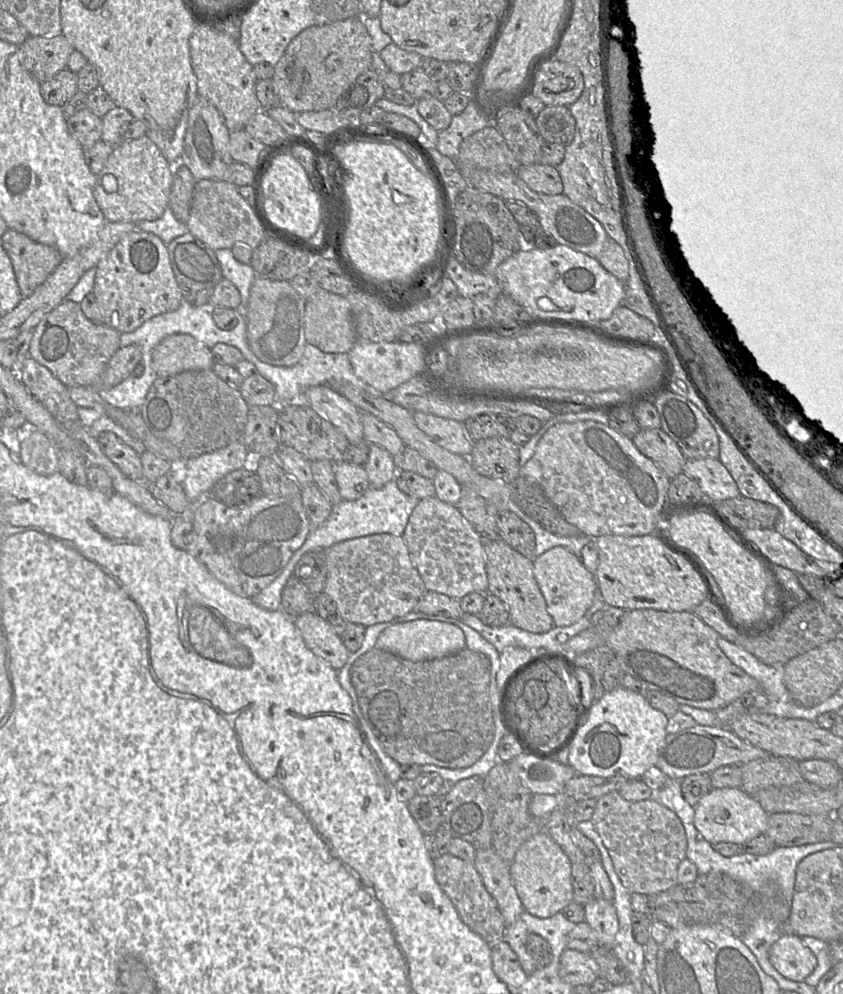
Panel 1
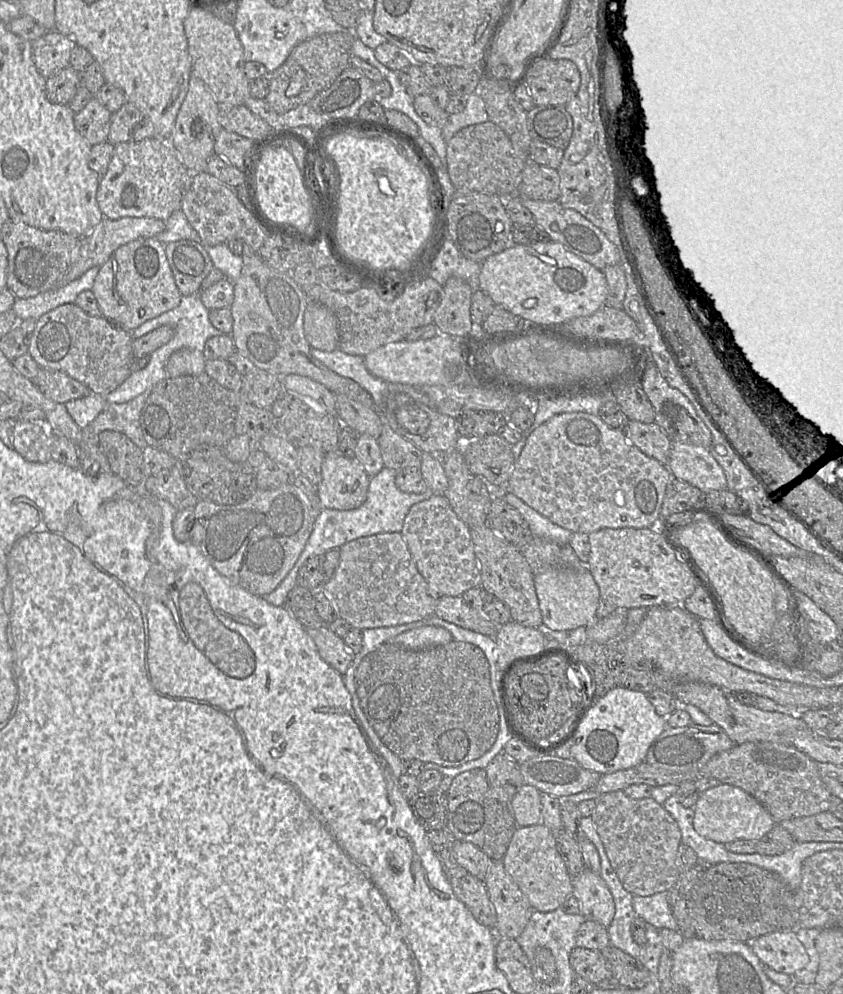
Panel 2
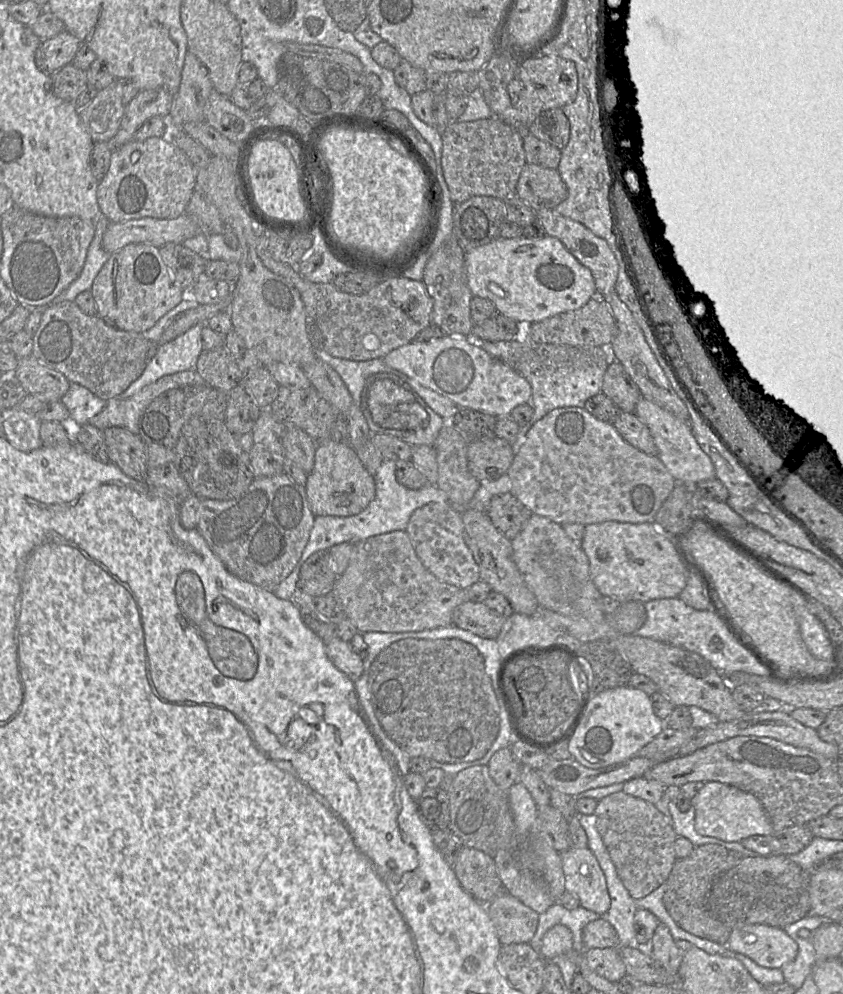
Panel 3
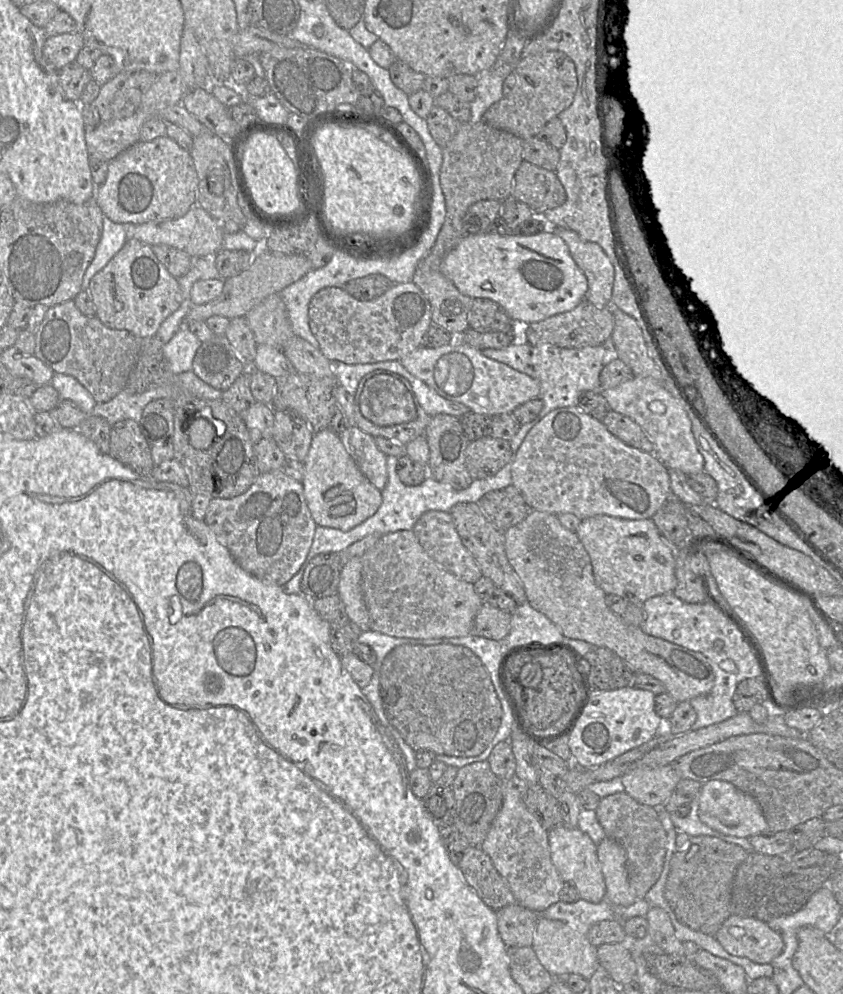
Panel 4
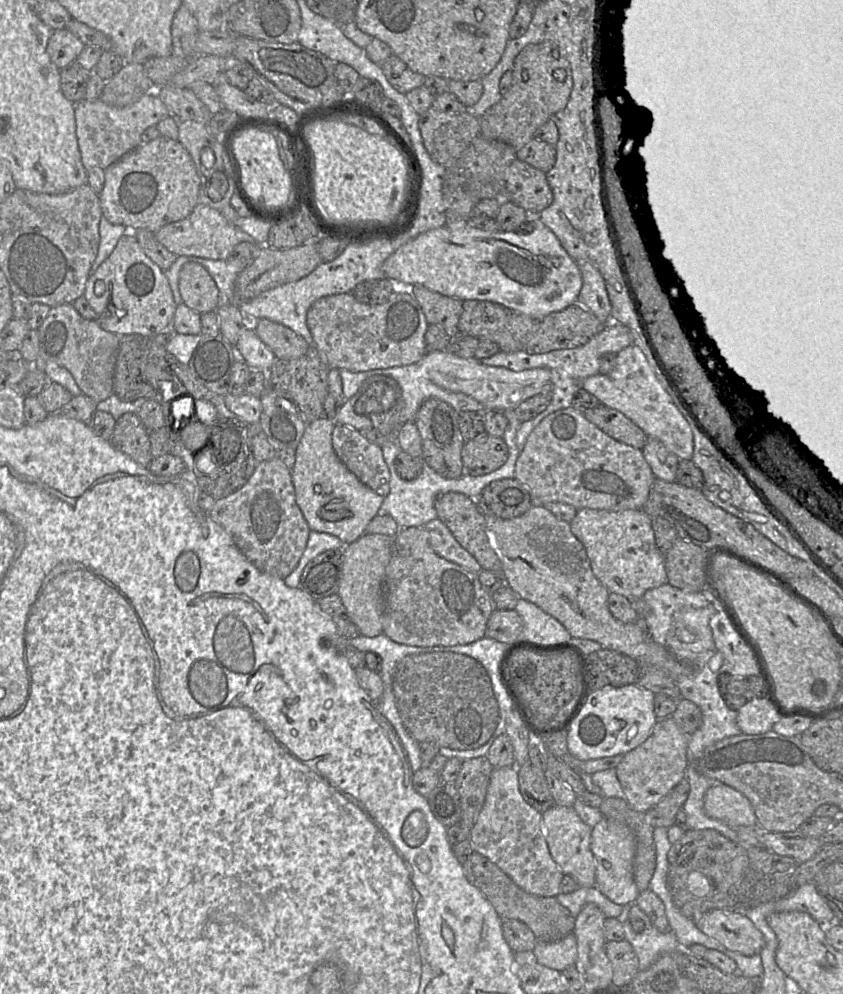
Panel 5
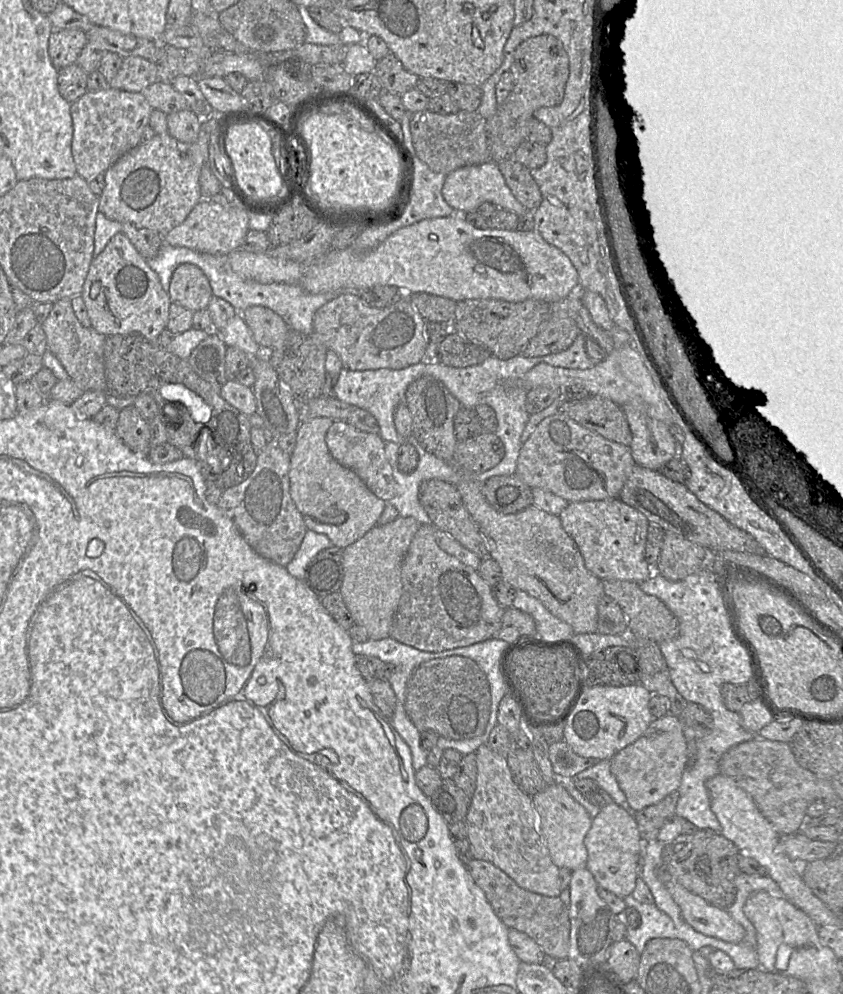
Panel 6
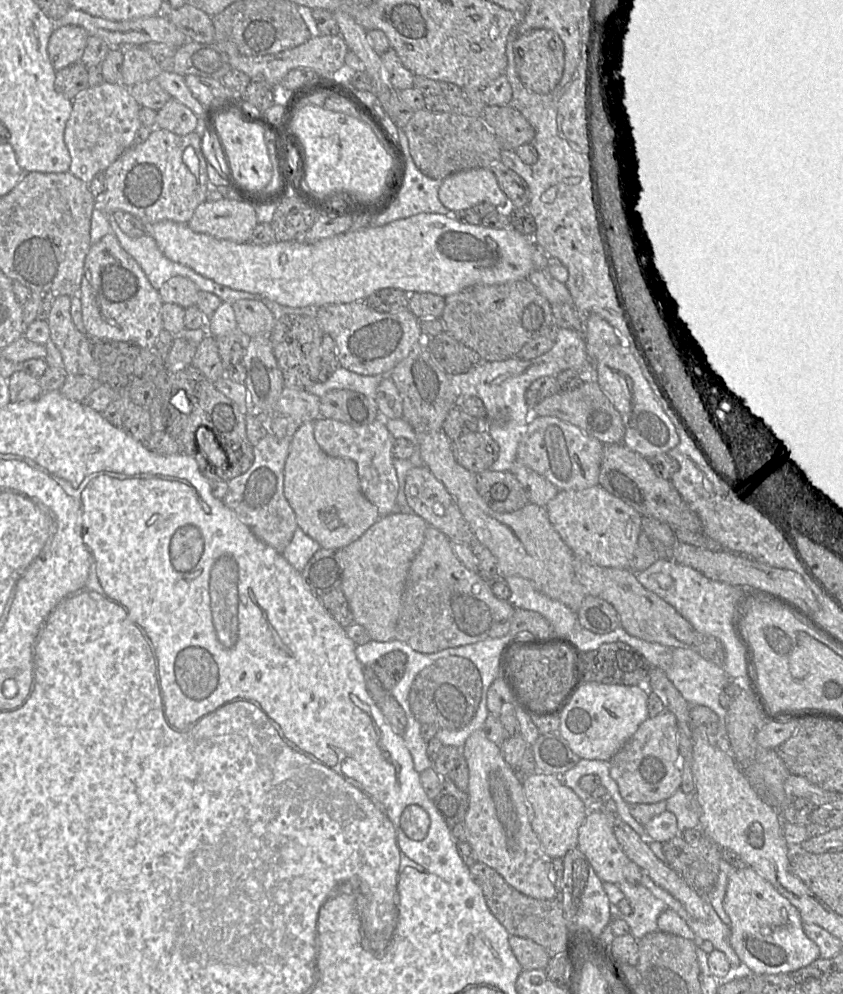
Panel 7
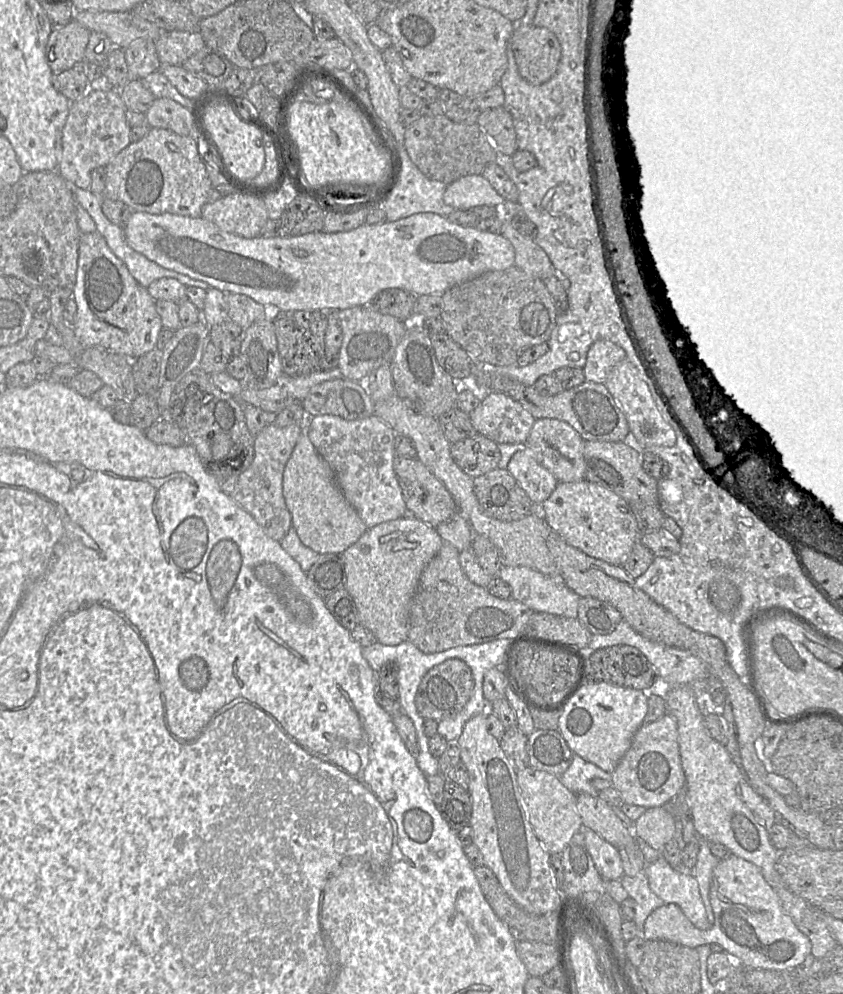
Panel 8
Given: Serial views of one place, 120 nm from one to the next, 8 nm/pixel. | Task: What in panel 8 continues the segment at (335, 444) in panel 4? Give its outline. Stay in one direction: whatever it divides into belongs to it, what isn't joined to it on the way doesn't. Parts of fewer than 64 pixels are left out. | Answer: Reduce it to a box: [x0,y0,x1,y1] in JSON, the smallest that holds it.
[283,423,368,554]

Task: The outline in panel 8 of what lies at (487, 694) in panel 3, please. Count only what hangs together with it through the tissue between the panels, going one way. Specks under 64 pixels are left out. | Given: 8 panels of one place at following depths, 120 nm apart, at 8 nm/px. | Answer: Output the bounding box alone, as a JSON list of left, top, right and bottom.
[415,658,475,722]

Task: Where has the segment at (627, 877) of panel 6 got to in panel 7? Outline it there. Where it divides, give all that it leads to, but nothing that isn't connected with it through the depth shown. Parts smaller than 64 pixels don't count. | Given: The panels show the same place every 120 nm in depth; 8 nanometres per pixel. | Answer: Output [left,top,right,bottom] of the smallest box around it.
[578,810,630,885]

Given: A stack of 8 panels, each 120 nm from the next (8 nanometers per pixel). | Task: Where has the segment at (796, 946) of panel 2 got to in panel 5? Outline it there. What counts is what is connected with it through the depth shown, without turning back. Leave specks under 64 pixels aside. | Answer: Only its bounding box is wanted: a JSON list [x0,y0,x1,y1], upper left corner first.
[694,909,765,956]

